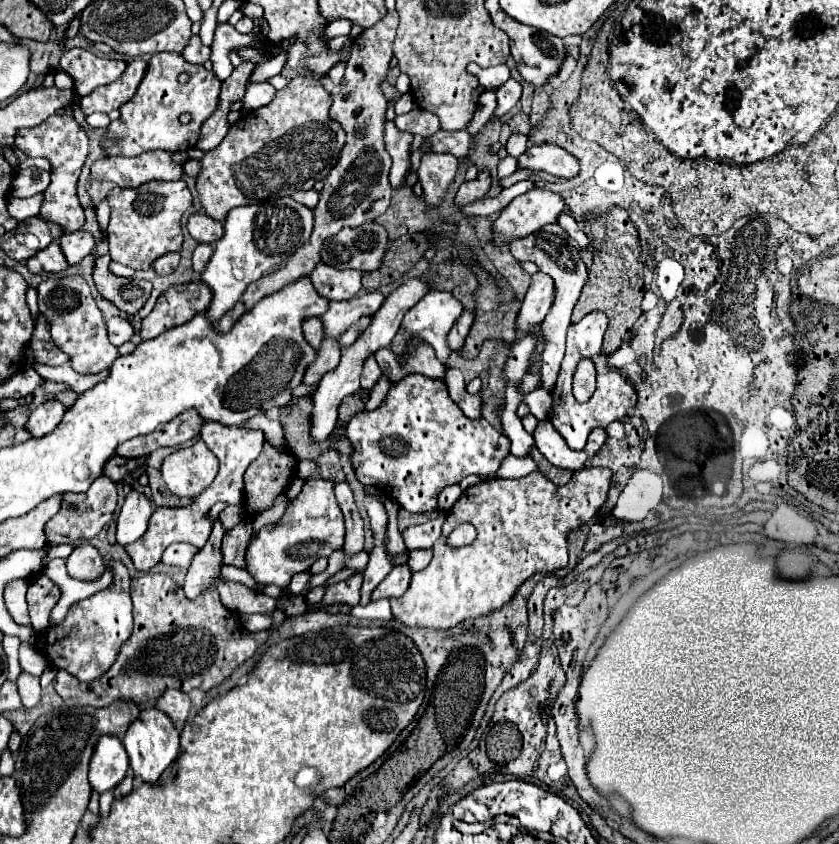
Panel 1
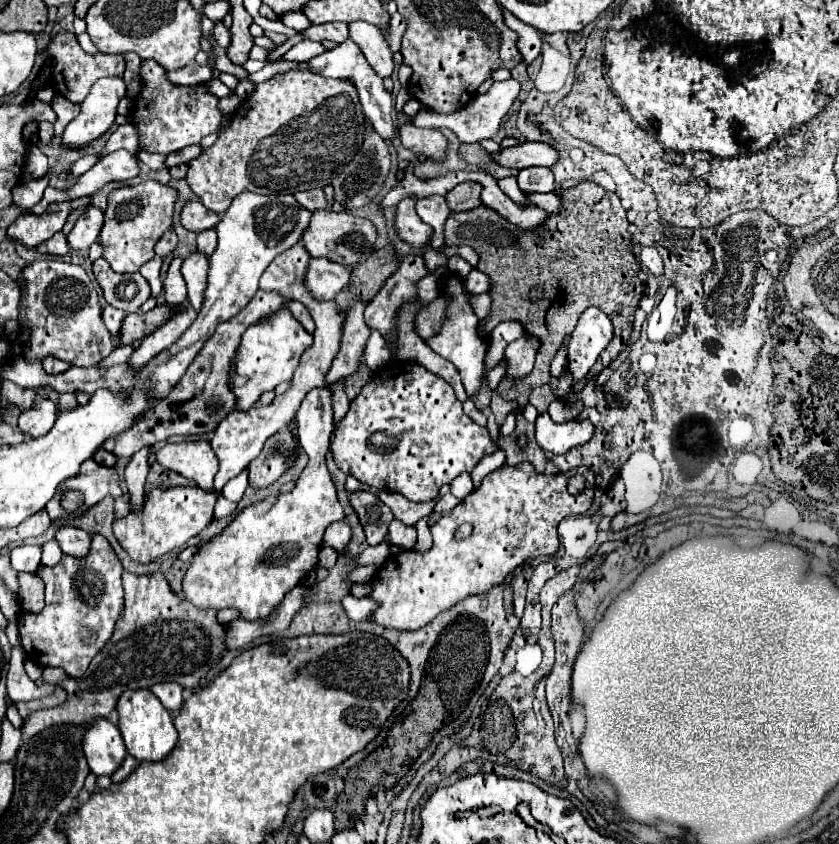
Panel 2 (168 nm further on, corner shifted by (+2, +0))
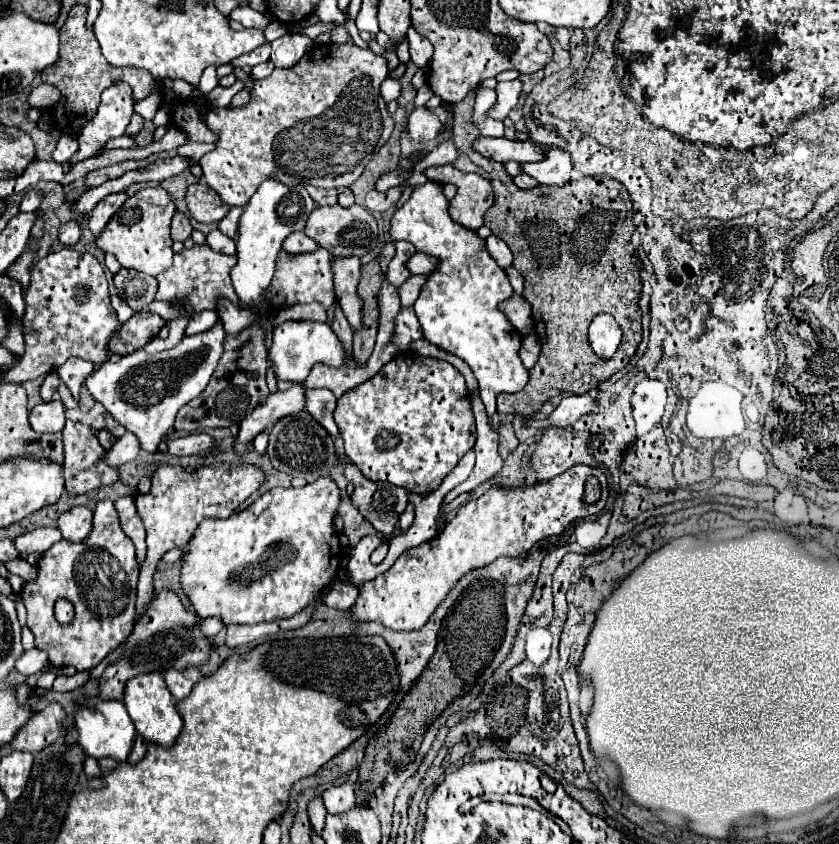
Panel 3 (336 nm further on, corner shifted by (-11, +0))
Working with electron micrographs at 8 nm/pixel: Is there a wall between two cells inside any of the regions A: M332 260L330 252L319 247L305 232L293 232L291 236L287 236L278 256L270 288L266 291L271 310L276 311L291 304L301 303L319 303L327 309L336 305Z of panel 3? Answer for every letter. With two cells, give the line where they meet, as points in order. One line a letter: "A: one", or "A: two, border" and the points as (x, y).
A: two, border (318, 246), (310, 253), (297, 255), (282, 251)

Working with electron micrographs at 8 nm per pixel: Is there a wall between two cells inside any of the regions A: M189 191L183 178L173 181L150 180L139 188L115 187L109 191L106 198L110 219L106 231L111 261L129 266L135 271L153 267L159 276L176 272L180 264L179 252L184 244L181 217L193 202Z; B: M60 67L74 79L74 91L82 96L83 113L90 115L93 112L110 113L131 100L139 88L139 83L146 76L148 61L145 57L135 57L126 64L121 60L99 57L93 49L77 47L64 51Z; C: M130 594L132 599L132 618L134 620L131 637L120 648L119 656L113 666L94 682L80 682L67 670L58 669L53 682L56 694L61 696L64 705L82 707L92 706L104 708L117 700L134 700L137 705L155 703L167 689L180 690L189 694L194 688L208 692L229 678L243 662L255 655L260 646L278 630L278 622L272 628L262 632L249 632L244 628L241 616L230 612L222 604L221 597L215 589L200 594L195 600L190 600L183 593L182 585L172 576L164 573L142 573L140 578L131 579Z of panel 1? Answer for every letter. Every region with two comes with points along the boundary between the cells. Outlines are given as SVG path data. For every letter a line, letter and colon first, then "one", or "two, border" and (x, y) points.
A: two, border (178, 253), (173, 251), (161, 255), (152, 266)
B: two, border (127, 64), (116, 79), (109, 83), (98, 85), (82, 97)
C: one

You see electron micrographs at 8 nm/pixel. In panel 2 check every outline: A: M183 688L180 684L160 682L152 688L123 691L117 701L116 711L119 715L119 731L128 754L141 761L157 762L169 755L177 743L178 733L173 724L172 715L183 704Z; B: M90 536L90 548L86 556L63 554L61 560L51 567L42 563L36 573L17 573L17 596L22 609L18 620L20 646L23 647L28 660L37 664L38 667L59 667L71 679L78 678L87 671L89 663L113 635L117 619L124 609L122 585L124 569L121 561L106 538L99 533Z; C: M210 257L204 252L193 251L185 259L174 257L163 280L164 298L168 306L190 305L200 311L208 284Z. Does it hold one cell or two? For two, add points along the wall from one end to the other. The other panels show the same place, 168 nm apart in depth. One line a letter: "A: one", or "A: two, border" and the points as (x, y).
A: two, border (150, 688), (160, 703), (172, 714)
B: two, border (36, 572), (36, 575), (44, 585), (43, 607), (38, 612), (22, 611)
C: two, border (184, 259), (179, 271), (185, 283), (187, 303)

